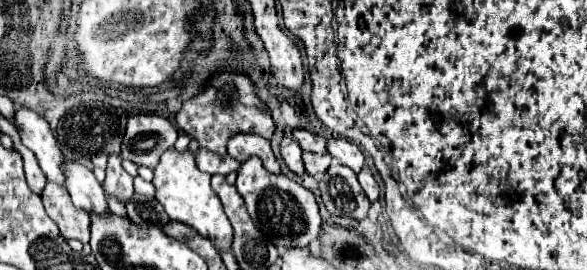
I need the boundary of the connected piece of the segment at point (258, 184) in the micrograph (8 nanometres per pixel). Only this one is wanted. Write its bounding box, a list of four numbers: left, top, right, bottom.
[235,158,321,248]

